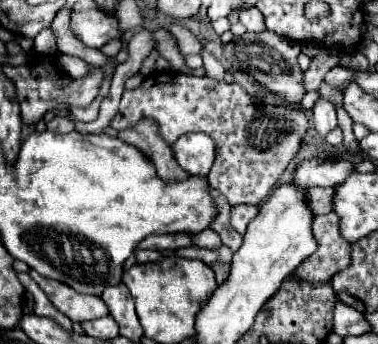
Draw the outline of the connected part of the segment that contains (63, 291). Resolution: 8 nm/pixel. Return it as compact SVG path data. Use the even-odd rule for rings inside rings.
M29 270L29 276L39 284L39 288L47 294L51 304L67 314L73 322L85 322L85 320L95 320L105 314L109 314L105 302L101 296L87 296L87 294L77 294L71 286L65 286L63 282L57 282L53 278L41 276L35 270Z

